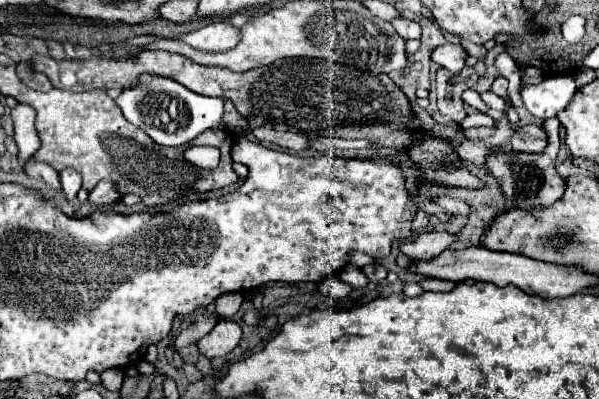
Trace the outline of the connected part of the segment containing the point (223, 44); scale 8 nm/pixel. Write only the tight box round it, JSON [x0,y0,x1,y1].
[181,22,239,52]

